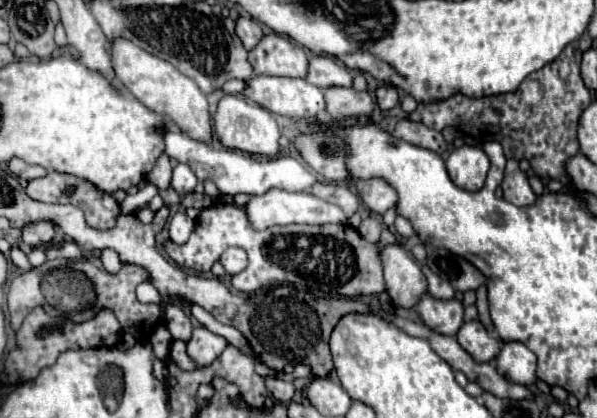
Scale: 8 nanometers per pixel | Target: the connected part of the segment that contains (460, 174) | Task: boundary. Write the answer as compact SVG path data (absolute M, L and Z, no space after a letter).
M463 145L447 159L447 173L451 181L465 191L479 191L489 171L489 157L479 147Z

